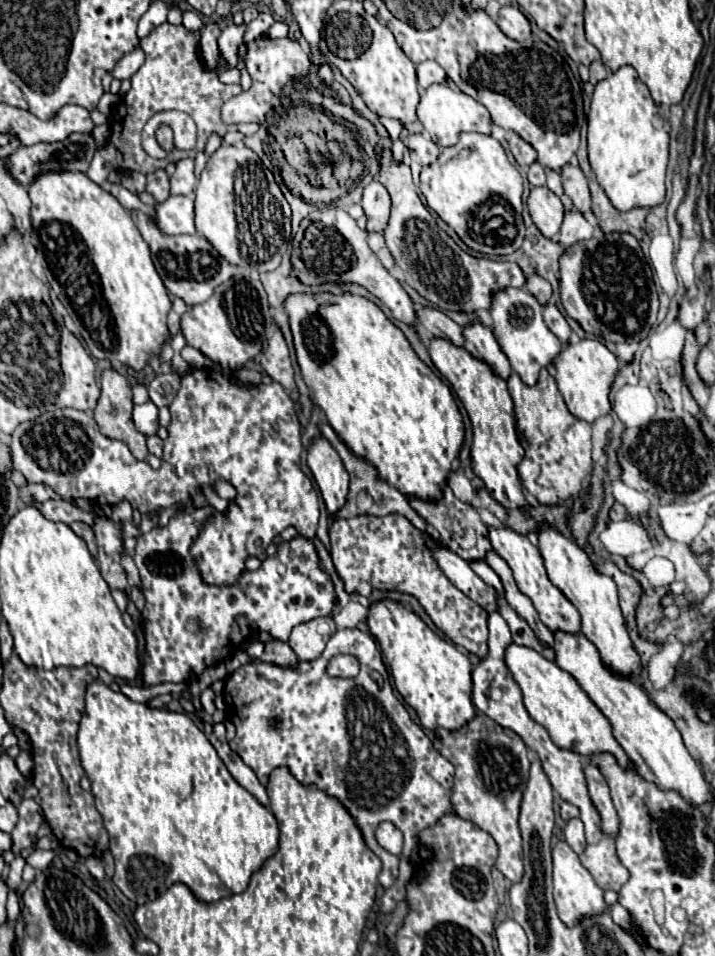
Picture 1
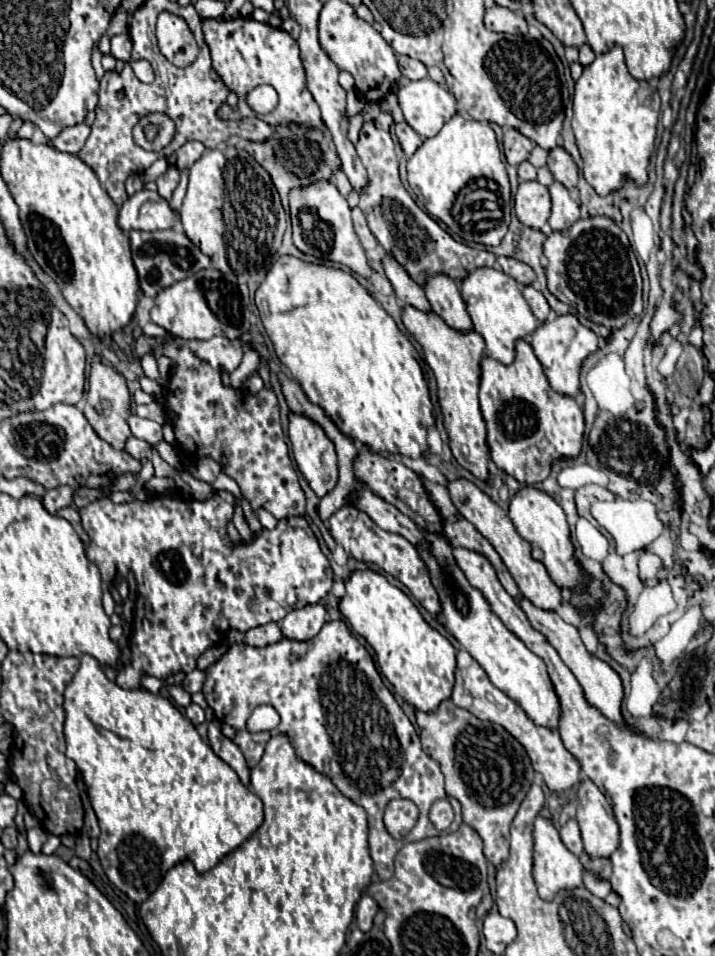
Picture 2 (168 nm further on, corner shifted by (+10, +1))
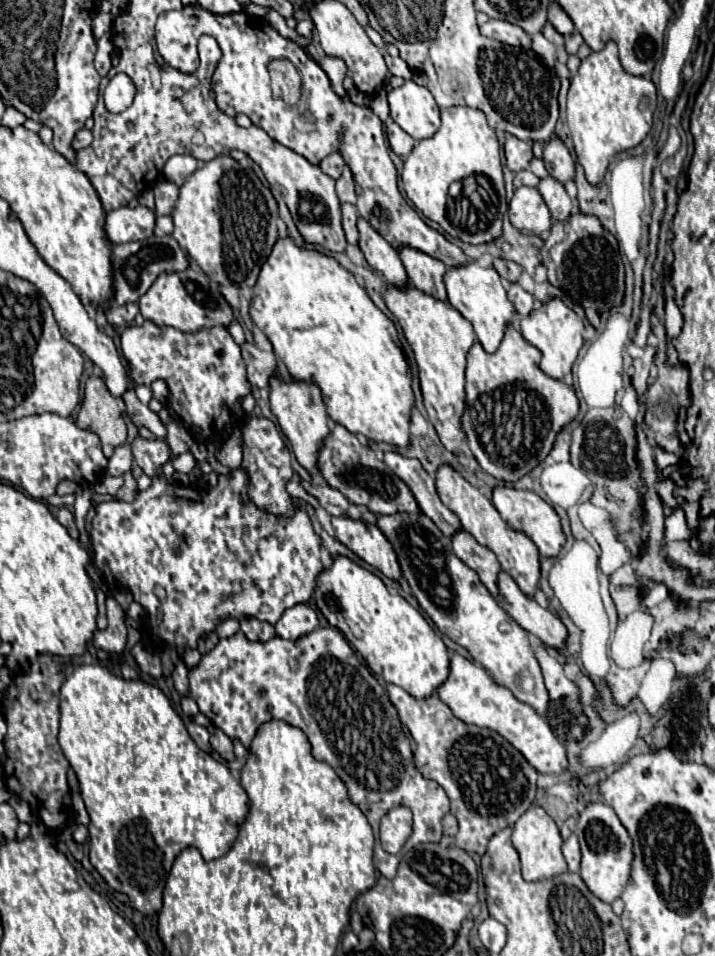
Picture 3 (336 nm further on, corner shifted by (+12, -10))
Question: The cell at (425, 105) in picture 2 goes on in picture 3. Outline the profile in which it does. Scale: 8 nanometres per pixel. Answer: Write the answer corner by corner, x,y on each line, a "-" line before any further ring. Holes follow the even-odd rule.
405,81
403,87
389,93
389,107
393,121
413,139
423,141
441,127
441,113
435,97
427,87

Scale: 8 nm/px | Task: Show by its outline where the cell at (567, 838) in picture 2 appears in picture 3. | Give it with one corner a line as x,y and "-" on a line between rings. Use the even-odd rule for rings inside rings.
575,833
563,841
563,855
567,859
567,865
571,871
579,871
579,861
581,861
581,851
579,851
579,843
577,843
577,837

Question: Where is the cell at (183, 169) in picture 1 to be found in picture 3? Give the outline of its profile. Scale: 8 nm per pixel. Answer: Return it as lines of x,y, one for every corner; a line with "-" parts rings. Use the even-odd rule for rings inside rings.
161,181
153,187
155,191
155,213
157,215
171,215
175,203
177,203
177,197
179,197
179,187
171,181

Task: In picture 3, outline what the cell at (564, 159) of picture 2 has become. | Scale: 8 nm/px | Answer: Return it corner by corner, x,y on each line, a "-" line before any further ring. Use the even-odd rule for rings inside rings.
557,137
553,141
549,141
549,145
545,145
543,163
545,163
549,175
555,177
563,185
575,177
575,161
571,159
563,141

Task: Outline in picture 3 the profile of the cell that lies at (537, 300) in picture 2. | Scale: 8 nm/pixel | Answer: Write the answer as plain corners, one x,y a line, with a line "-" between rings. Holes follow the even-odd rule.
511,283
507,295
509,295
509,299
513,301
513,305
515,305
515,309
517,309
517,313
519,313
521,317
527,317
527,315
535,309
535,299
533,299
533,295
527,293
519,283

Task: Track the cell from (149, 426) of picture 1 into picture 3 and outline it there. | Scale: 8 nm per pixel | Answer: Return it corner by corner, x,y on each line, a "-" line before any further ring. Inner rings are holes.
135,435
129,447
133,449
135,463
152,479
151,487
147,491
139,491
133,503
107,501
97,505
97,513
91,523
91,543
95,552
94,564
103,571
106,581
109,584
121,583
109,586
131,591
135,601
145,609
145,635
153,635
159,639
159,643
171,645
177,655
183,657
187,649
197,649
197,641
203,635
215,631
217,625
227,617
237,621
257,617
259,621
275,625
285,609
307,603
313,597
317,587
317,573
323,571
319,557
321,539
315,535
305,511
297,507
293,517
275,517
259,511
247,499
247,477
241,469
235,469
231,477
221,475
219,483
207,491
169,483
161,467
169,461
171,451
163,439
145,439
-
243,499
247,505
241,503
-
155,587
165,589
163,601
155,595
-
227,593
231,593
231,597
221,599

